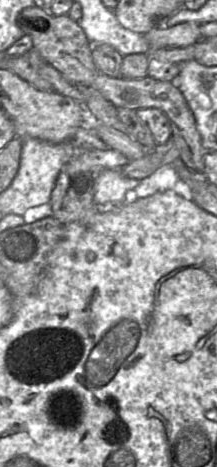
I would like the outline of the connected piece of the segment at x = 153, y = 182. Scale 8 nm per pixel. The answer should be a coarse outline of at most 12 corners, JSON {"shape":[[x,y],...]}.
{"shape":[[172,163],[161,166],[127,194],[125,203],[167,190],[191,200],[191,188]]}

